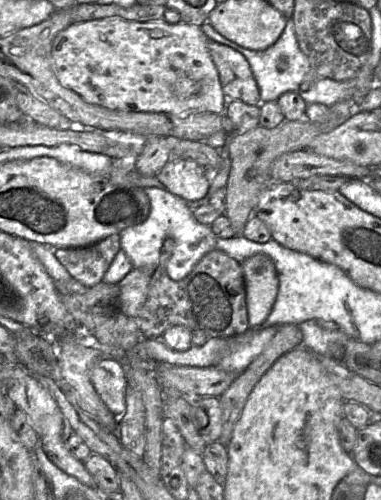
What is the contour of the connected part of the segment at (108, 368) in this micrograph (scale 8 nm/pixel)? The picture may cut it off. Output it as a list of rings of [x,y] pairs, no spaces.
[[[100,359],[90,372],[90,380],[109,410],[120,417],[126,410],[127,379],[122,365],[115,359]]]

